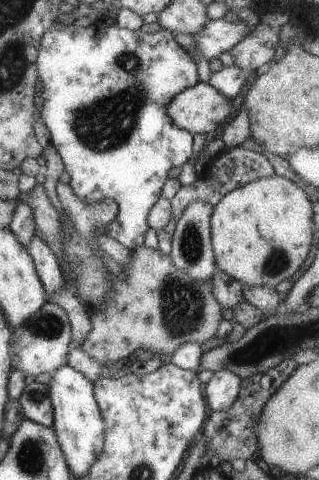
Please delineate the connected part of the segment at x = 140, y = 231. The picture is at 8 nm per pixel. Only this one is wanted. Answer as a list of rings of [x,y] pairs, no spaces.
[[[96,19],[91,25],[83,28],[74,28],[70,25],[56,27],[55,29],[54,23],[52,23],[52,27],[44,32],[44,35],[40,38],[38,53],[35,59],[38,69],[37,76],[40,77],[42,82],[42,93],[40,93],[42,109],[40,110],[40,117],[49,131],[49,143],[60,156],[63,170],[69,175],[69,182],[67,184],[70,186],[73,194],[86,204],[92,204],[101,199],[111,199],[116,202],[116,217],[105,225],[105,233],[129,250],[133,250],[135,247],[143,244],[142,240],[147,230],[149,209],[158,201],[162,186],[168,179],[169,170],[172,167],[176,168],[186,163],[191,154],[190,149],[192,149],[192,134],[172,123],[172,120],[167,116],[166,106],[178,92],[199,81],[196,74],[196,63],[190,59],[190,55],[188,55],[184,48],[176,43],[170,32],[161,29],[148,34],[141,32],[139,29],[128,30],[126,28],[118,28],[114,21],[106,19]]]

